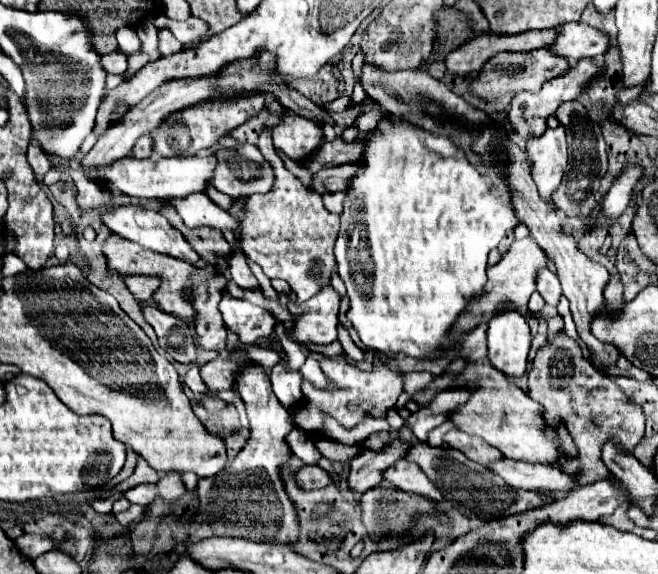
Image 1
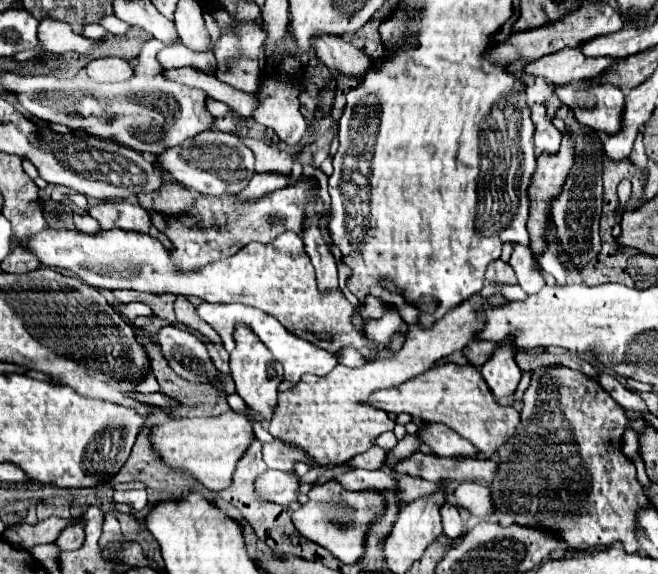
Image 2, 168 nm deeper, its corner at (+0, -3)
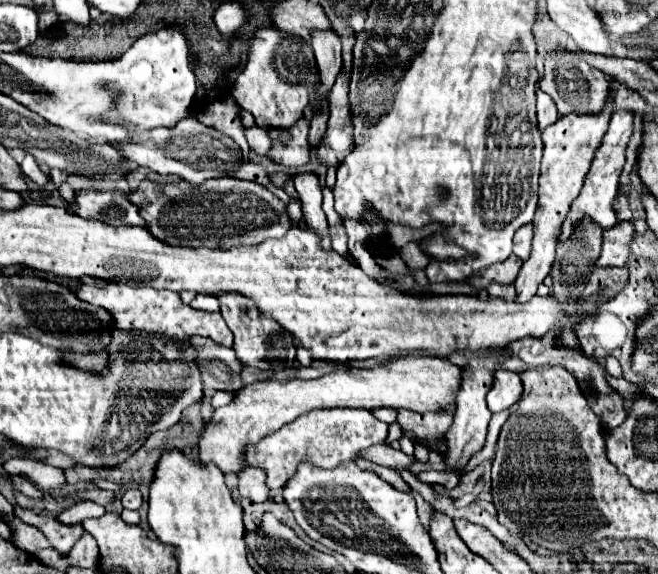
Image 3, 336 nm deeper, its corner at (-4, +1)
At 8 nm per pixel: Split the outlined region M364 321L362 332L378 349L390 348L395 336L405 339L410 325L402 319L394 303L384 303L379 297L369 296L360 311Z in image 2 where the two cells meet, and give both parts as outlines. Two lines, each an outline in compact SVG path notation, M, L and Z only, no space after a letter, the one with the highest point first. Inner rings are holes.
M369 296L367 301L362 303L360 316L363 321L369 318L382 318L385 306L383 299L379 297Z
M384 303L382 318L369 318L364 321L362 332L378 349L390 348L395 336L405 339L410 325L402 319L398 307L394 303Z

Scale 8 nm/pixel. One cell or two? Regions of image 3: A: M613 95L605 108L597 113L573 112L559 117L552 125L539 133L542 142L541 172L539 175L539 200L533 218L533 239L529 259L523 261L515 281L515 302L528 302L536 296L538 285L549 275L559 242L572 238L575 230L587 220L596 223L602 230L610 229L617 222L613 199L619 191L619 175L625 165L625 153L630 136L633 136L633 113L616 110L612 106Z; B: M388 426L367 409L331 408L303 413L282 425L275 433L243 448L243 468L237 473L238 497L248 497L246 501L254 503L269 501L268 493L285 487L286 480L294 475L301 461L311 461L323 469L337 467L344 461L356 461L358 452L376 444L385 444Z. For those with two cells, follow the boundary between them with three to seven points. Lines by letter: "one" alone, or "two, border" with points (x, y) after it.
A: two, border (615, 109), (597, 146), (581, 189), (561, 222), (557, 235), (559, 241)
B: two, border (243, 466), (254, 466), (262, 470), (264, 472), (265, 484), (270, 490)

